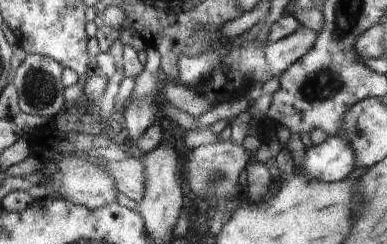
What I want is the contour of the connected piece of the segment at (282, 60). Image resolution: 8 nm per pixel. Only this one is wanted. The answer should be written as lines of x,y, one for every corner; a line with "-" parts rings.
300,26
293,35
264,45
267,65
271,76
279,76
290,65
309,53
318,41
318,34
306,26

